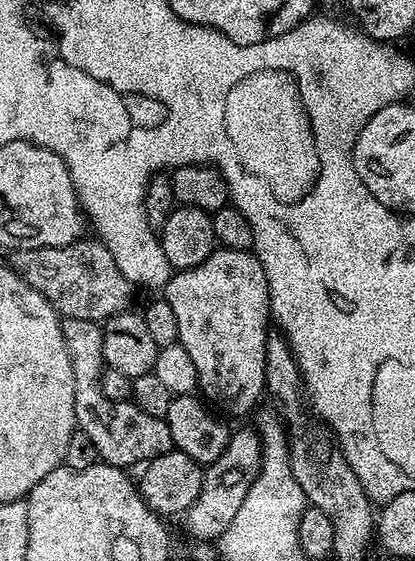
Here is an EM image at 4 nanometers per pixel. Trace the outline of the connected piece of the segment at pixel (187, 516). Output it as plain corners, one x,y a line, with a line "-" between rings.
255,430
240,431
231,436
218,461
204,467
204,480
198,497
182,516
184,527
196,541
216,541
222,533
226,533
230,521
238,509
242,509
242,501
246,501
246,493
250,493
250,485
254,485
257,473
260,472
260,437

